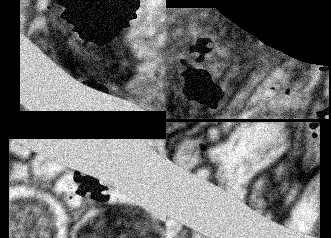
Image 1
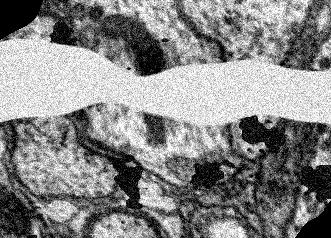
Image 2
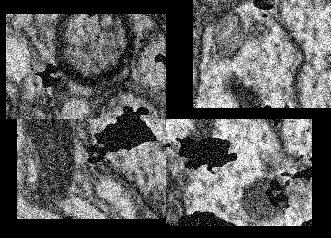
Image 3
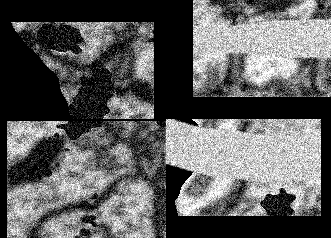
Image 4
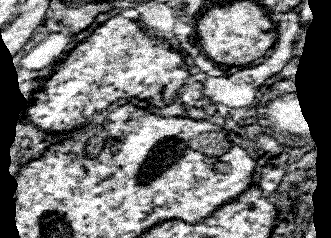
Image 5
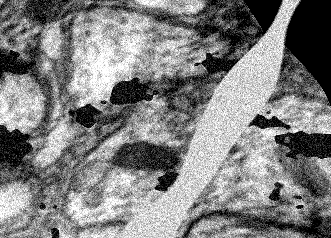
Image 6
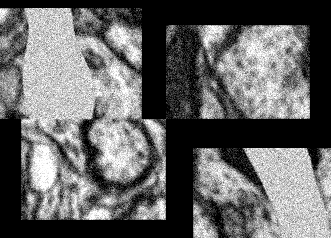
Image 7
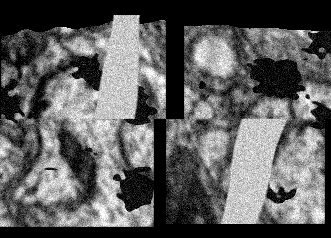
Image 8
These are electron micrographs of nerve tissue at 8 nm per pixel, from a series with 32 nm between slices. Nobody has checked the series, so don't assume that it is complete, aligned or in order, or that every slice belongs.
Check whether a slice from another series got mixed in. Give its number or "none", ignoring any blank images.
1

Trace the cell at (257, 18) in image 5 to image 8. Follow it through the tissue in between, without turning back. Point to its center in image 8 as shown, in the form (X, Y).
(68, 109)

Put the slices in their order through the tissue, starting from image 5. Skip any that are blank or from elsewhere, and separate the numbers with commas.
5, 6, 7, 8, 4, 2, 3

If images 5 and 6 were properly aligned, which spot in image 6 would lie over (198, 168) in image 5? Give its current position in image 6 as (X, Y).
(112, 183)

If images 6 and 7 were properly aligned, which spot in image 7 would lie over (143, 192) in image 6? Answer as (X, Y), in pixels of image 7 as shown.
(122, 98)

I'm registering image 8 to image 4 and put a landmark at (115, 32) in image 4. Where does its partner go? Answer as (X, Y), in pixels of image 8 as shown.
(6, 217)

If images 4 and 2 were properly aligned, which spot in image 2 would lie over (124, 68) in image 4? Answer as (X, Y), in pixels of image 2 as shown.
(89, 38)

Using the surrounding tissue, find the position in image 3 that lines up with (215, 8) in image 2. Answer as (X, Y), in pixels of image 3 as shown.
(327, 83)

